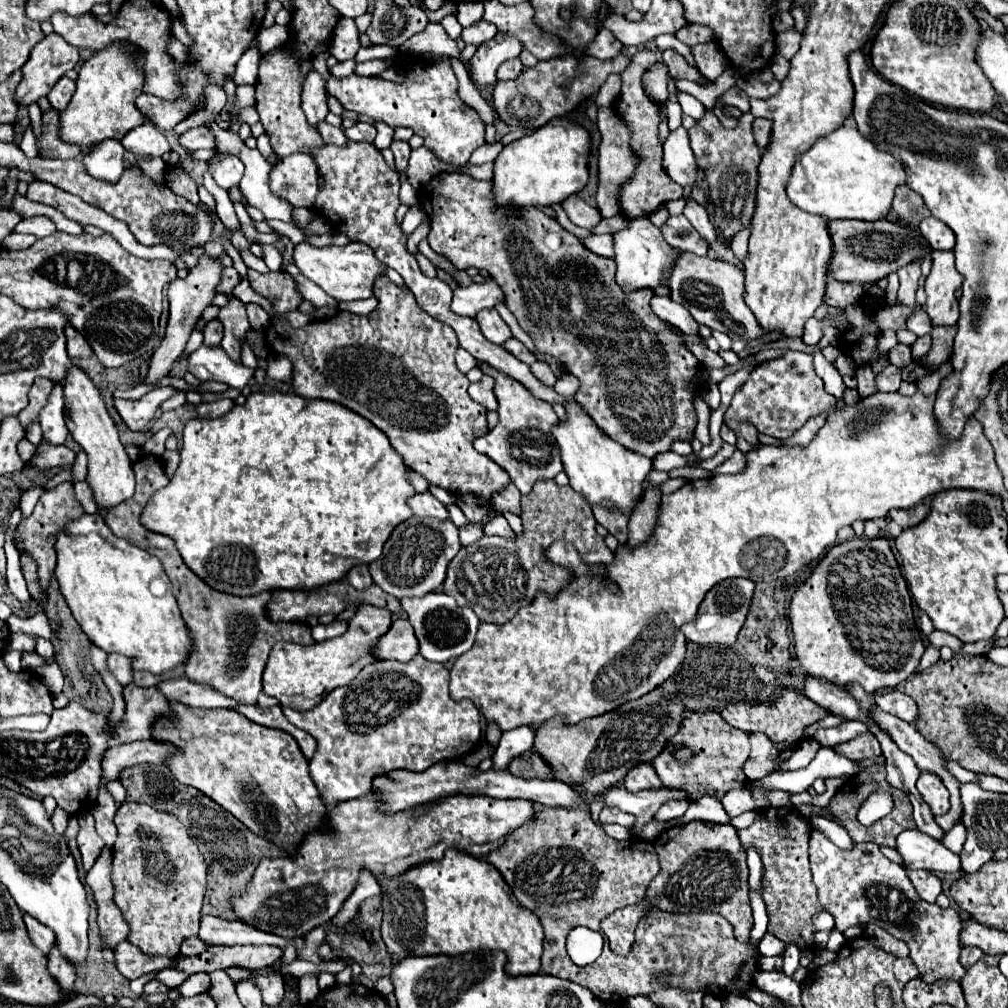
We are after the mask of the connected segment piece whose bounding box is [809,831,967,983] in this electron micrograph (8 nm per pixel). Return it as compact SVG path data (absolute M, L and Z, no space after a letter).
M813 831L809 839L809 859L819 903L835 917L835 927L839 931L845 931L857 923L875 923L907 943L911 951L909 959L917 965L925 983L937 983L943 979L961 983L967 973L967 969L959 963L963 949L959 931L965 921L953 907L941 909L935 903L923 901L905 869L889 861L875 843L859 843L855 849L847 851L833 845L825 839L825 835Z

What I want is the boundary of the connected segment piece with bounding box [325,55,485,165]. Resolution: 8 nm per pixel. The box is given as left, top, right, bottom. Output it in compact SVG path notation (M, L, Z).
M400 55L397 60L407 71L405 83L385 81L381 77L357 77L349 75L347 79L330 76L326 90L335 95L345 109L369 115L375 121L387 123L391 129L411 127L415 135L425 139L425 147L431 149L441 161L453 165L465 165L471 153L485 143L485 127L477 111L465 105L457 95L457 77L447 61L439 63L412 63L408 56Z

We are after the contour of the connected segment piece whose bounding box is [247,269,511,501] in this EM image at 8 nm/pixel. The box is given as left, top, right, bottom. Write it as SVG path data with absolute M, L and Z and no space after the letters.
M249 269L247 277L253 291L269 299L273 305L269 313L271 329L267 329L267 343L275 353L287 357L293 363L291 387L297 395L305 399L335 401L363 415L389 437L395 451L403 455L405 463L413 471L423 475L431 485L437 485L453 495L475 495L491 501L495 493L503 491L511 483L511 479L507 479L507 473L495 461L487 459L487 455L481 455L473 447L473 441L483 433L487 435L489 431L485 419L487 409L469 397L469 379L455 365L455 349L459 347L455 331L431 319L415 303L415 297L409 291L397 287L387 277L381 277L375 281L379 283L377 313L361 317L339 311L327 321L311 321L305 327L295 329L285 319L285 315L293 309L299 309L299 303L303 301L295 279L285 271L261 275L253 269Z

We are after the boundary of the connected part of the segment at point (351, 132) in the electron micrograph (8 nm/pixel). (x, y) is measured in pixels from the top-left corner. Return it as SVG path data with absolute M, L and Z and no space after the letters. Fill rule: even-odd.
M355 123L351 129L345 129L345 133L351 141L367 141L367 143L373 143L377 135L375 127L369 123Z

